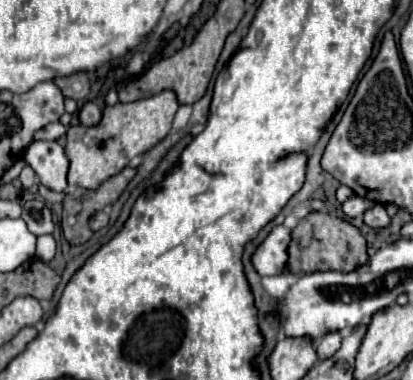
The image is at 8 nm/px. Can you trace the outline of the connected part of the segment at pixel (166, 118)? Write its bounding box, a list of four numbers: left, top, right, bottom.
[66,90,176,188]

